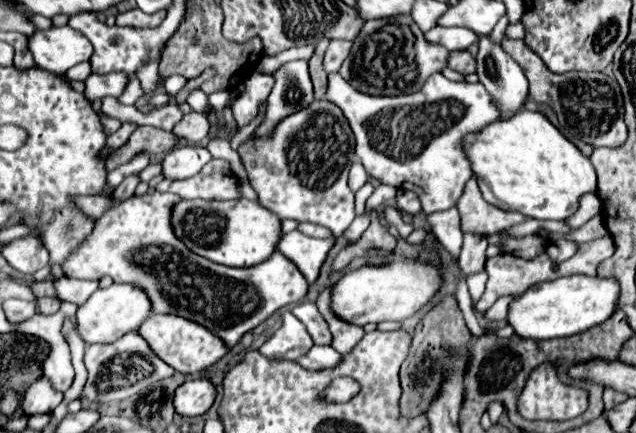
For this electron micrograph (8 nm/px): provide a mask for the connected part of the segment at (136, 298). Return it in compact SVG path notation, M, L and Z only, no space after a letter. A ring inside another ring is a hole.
M120 283L120 285L110 285L108 289L98 289L90 295L90 299L78 307L76 311L76 329L84 343L94 345L94 343L112 343L120 339L124 333L130 333L142 325L142 321L152 313L150 299L142 289L136 289L132 285Z

